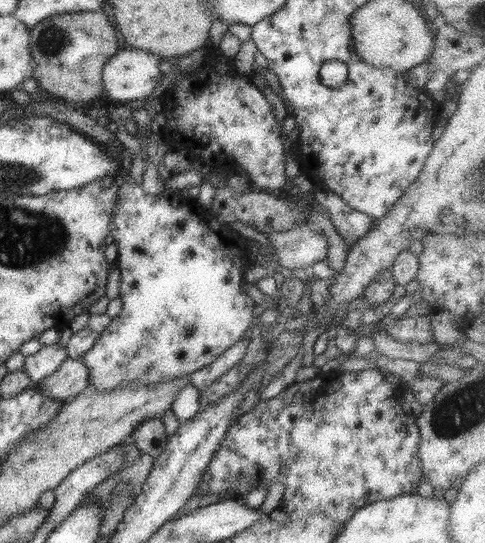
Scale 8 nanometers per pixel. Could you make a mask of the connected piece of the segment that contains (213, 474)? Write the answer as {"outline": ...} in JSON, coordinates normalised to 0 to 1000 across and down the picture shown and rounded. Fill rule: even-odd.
{"outline":[[[697,680],[697,683],[685,689],[662,687],[645,698],[616,705],[606,703],[569,731],[536,737],[515,759],[505,761],[497,770],[474,781],[470,796],[449,820],[439,845],[433,847],[425,869],[419,873],[419,882],[404,901],[404,912],[468,906],[474,912],[466,913],[466,917],[497,917],[526,899],[542,897],[553,902],[561,890],[567,890],[573,882],[581,882],[588,901],[573,937],[590,943],[598,958],[621,958],[623,954],[633,954],[645,943],[666,943],[689,963],[713,963],[740,936],[757,928],[767,928],[779,921],[804,921],[814,913],[858,908],[858,899],[866,890],[870,873],[862,840],[862,816],[868,803],[858,777],[860,770],[835,759],[825,744],[833,713],[808,713],[800,705],[798,694],[800,691],[788,685],[788,681],[757,680],[736,685],[713,685]]]}

